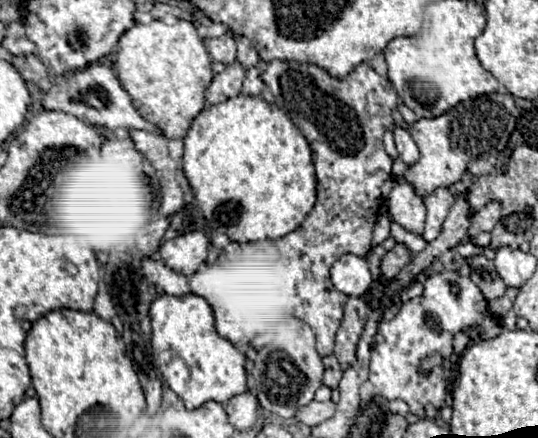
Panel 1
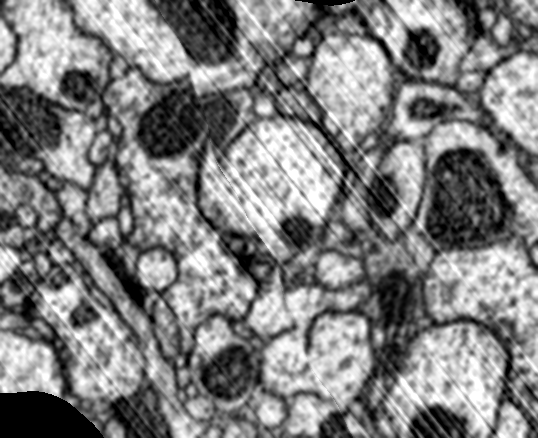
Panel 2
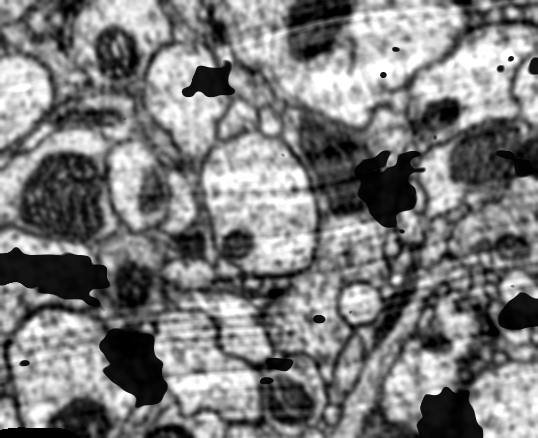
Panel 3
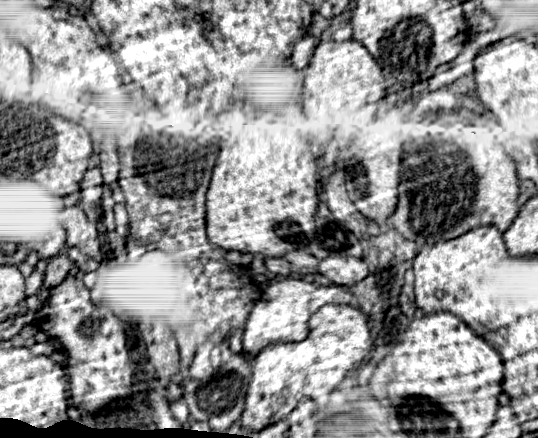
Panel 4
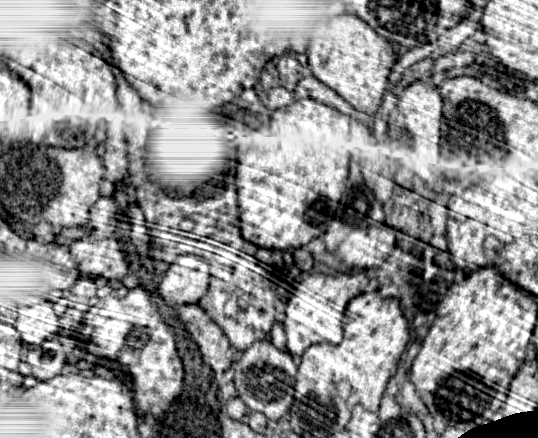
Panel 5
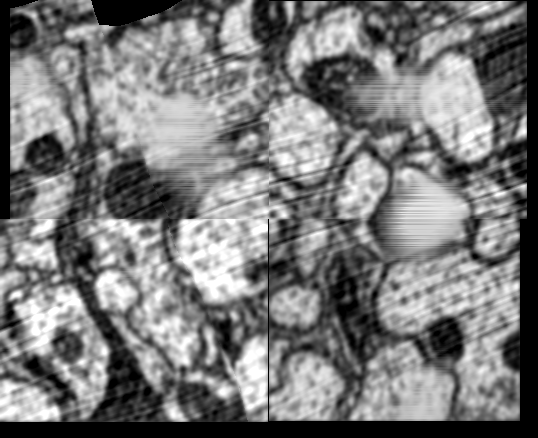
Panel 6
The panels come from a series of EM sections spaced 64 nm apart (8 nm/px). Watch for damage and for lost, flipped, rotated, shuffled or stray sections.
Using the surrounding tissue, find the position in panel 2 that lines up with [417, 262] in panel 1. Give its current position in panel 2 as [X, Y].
[92, 260]

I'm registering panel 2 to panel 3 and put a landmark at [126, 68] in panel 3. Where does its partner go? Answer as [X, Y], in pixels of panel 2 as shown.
[408, 63]

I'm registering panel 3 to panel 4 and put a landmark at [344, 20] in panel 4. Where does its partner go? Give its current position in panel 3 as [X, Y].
[183, 24]

